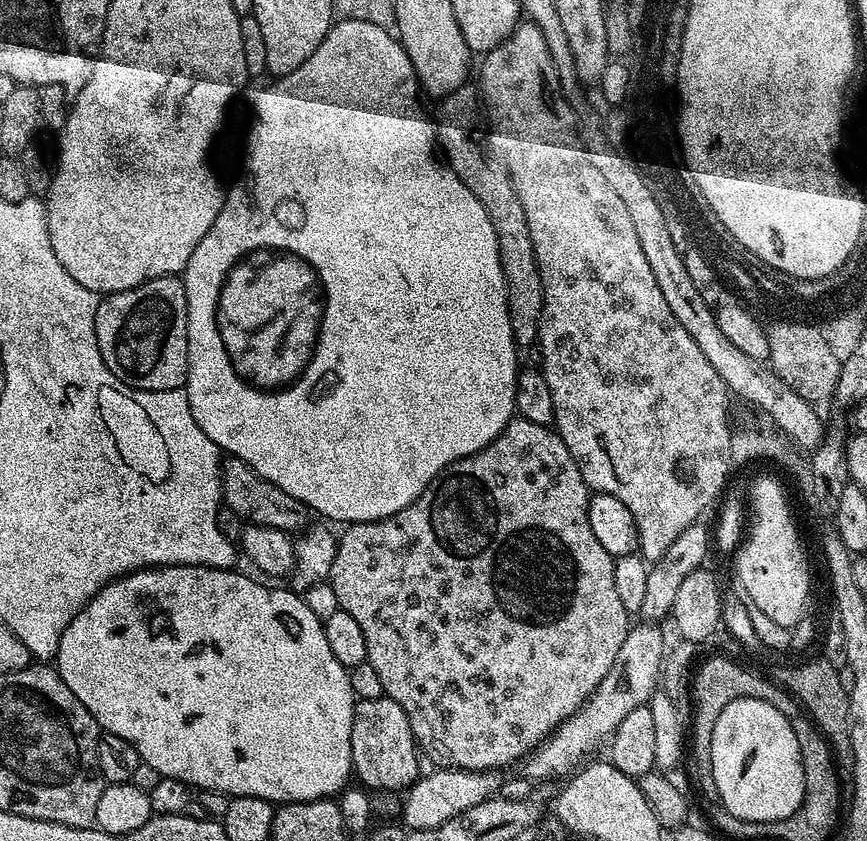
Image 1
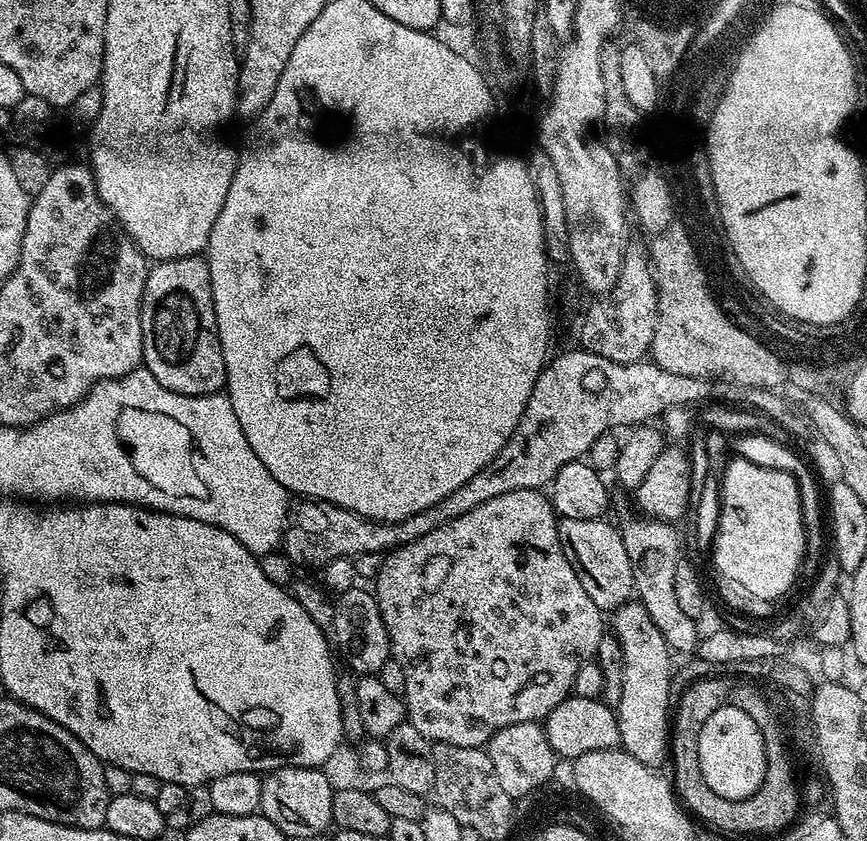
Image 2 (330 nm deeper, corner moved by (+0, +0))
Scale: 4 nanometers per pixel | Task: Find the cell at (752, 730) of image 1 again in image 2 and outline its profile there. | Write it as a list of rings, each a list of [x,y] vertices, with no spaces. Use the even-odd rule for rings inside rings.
[[[730,702],[722,708],[712,708],[697,740],[702,778],[706,778],[706,786],[710,786],[714,794],[727,800],[749,800],[760,789],[768,765],[768,749],[759,726],[746,710],[736,708]]]

